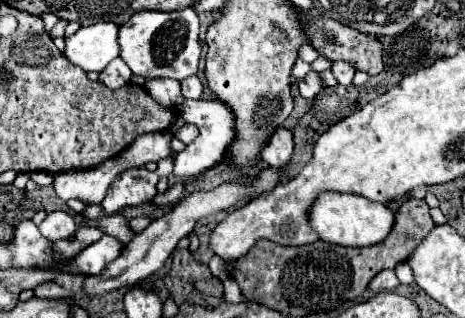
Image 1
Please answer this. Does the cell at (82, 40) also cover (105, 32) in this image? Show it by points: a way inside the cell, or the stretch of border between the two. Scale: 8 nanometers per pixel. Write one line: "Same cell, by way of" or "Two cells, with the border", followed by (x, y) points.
Same cell, by way of (95, 34)

